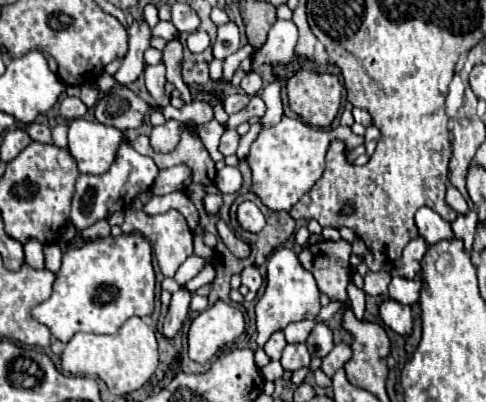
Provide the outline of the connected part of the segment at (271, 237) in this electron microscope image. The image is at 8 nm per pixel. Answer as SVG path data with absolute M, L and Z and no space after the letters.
M246 192L238 198L238 202L242 200L252 200L260 206L264 218L266 218L266 226L256 234L256 266L262 266L266 262L266 258L278 248L282 246L292 234L294 234L294 218L288 214L288 212L274 212L274 210L268 210L252 192Z

